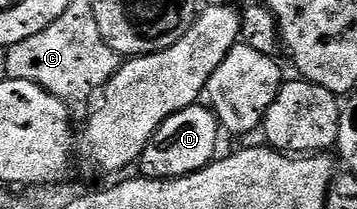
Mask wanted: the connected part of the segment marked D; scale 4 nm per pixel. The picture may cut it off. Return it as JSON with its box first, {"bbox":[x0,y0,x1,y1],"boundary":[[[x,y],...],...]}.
{"bbox":[137,103,220,180],"boundary":[[[201,103],[172,114],[152,134],[148,146],[144,146],[137,167],[142,168],[141,175],[152,180],[175,180],[178,176],[187,176],[206,168],[215,159],[220,145],[217,134],[220,125],[217,116],[209,107]]]}

